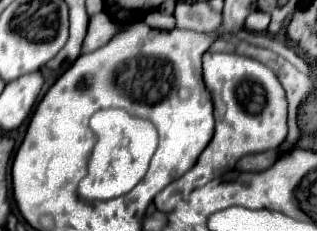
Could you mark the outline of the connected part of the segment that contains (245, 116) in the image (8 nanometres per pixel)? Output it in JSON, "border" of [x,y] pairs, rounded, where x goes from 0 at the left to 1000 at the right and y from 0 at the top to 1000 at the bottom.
{"border":[[[656,221],[644,238],[637,290],[644,290],[644,359],[675,420],[681,567],[656,636],[637,654],[625,706],[486,853],[498,913],[517,922],[536,922],[549,905],[549,879],[568,870],[580,844],[593,844],[599,827],[650,801],[656,784],[707,758],[713,740],[732,740],[744,697],[763,688],[770,671],[826,662],[839,645],[877,645],[909,584],[902,394],[890,385],[858,299],[770,238],[688,229],[688,221]]]}

